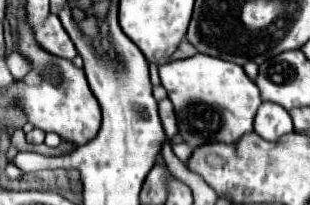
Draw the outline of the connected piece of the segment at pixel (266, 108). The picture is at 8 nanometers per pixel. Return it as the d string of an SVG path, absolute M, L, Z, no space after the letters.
M262 103L254 119L254 131L266 141L278 141L282 135L292 133L294 129L286 109L274 103Z

